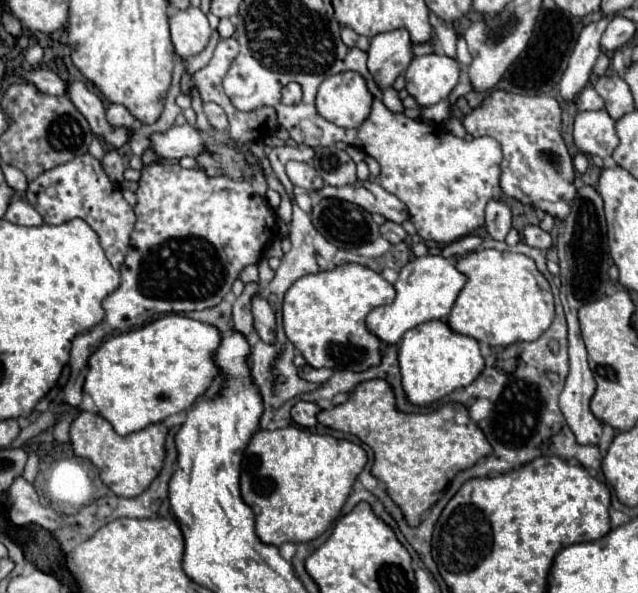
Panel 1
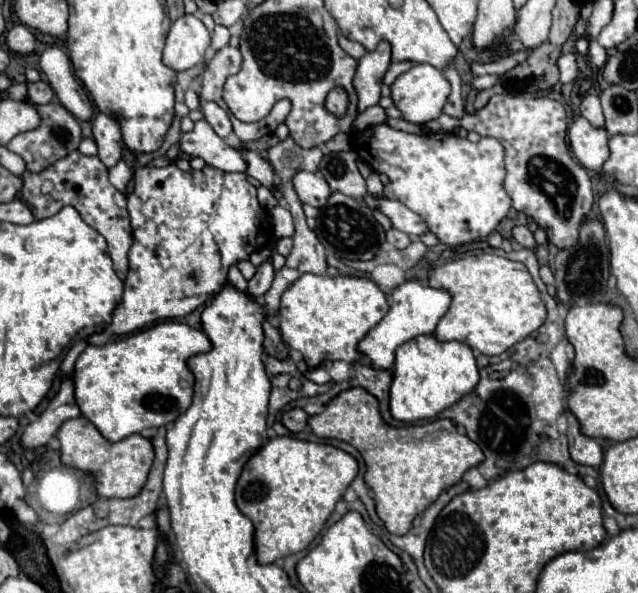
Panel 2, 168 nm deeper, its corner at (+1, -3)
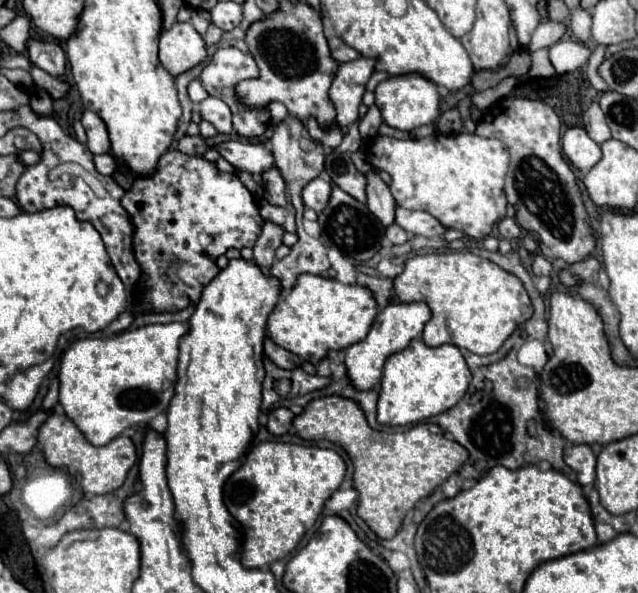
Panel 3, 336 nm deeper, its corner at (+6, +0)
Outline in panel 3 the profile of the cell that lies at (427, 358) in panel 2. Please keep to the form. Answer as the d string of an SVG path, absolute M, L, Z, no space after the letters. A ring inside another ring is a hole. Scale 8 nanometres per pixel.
M415 338L405 350L391 354L385 362L383 380L379 384L381 398L377 402L377 420L391 426L423 422L453 408L465 396L469 382L471 372L457 346L443 344L431 348L421 338Z

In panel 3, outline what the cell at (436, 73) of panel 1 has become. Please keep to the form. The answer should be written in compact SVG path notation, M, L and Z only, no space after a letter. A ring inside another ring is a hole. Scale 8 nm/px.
M419 72L413 74L401 74L401 76L391 76L383 80L377 90L375 90L375 104L381 110L383 120L399 130L415 130L425 124L433 124L435 118L439 116L439 92L437 84L425 78Z

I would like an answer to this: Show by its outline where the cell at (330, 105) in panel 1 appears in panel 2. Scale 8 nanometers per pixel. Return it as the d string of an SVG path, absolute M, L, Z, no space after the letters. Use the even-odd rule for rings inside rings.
M336 87L328 93L326 97L326 107L328 111L332 111L334 115L344 115L346 113L346 107L348 107L348 97L346 97L346 91Z

